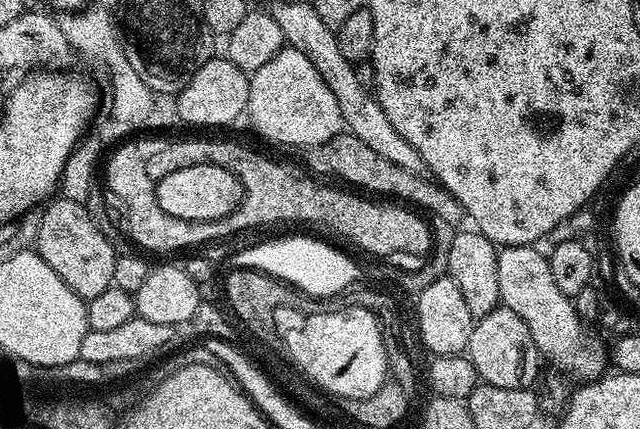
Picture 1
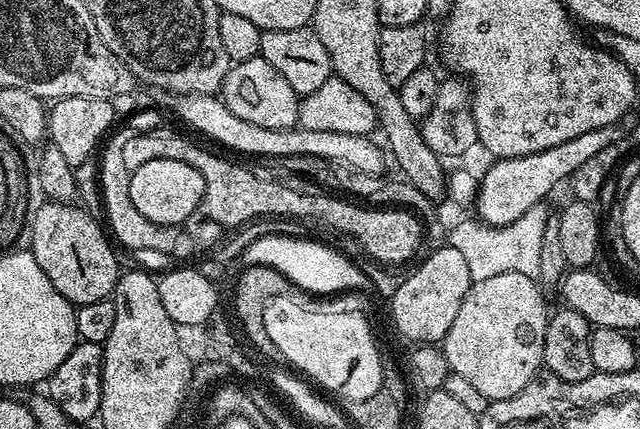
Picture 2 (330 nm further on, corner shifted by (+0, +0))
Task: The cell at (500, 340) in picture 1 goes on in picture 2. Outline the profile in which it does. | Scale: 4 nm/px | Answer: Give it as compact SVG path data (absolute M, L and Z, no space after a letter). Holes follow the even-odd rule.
M502 273L472 283L466 298L462 298L454 326L444 335L442 351L449 369L462 374L486 394L489 402L518 395L541 371L550 315L543 294L535 279L525 274Z

